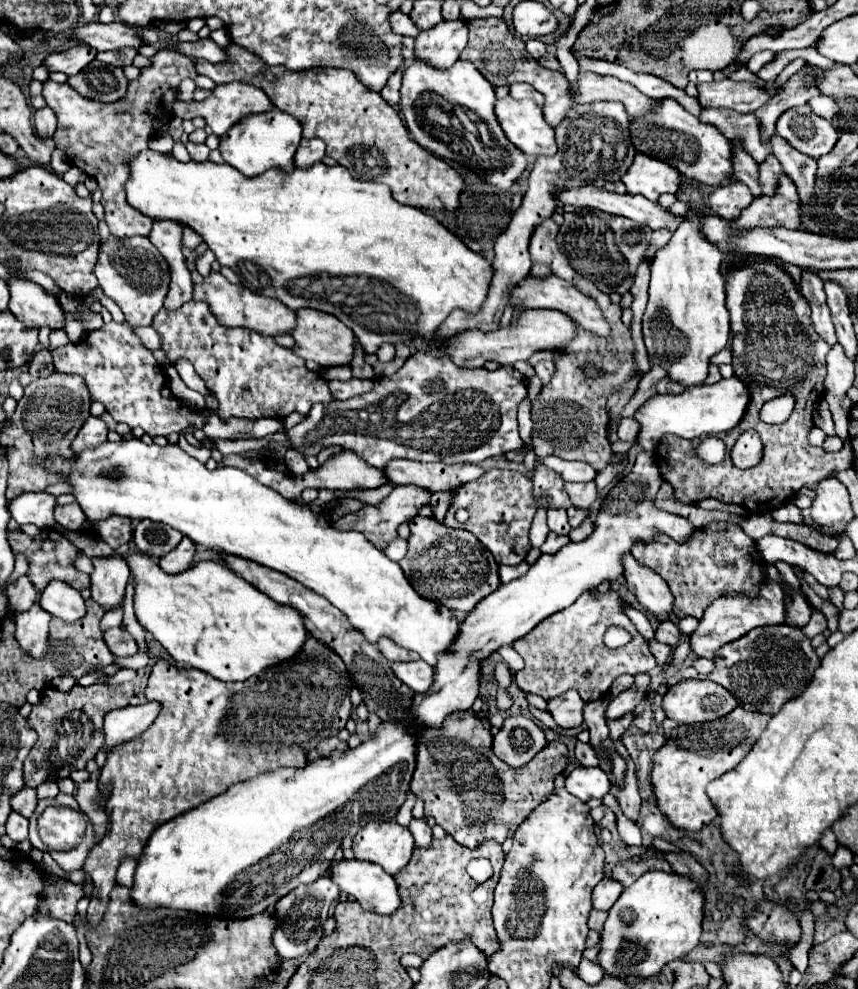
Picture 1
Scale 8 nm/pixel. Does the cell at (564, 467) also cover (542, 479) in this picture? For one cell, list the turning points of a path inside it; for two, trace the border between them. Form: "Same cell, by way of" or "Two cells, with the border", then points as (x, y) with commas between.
Two cells, with the border (538, 462), (544, 463), (546, 466), (548, 466), (548, 468), (551, 468), (552, 470), (558, 472), (559, 475), (562, 475), (562, 478), (565, 481)

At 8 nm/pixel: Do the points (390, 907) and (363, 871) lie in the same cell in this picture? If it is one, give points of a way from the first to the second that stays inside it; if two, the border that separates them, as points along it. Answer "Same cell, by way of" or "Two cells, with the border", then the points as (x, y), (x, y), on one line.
Same cell, by way of (378, 888)

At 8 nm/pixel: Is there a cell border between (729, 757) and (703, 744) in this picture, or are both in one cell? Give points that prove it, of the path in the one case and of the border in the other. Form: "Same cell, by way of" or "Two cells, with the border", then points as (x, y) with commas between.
Same cell, by way of (728, 759)

